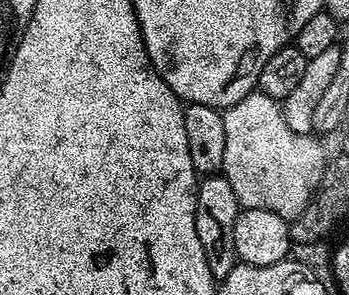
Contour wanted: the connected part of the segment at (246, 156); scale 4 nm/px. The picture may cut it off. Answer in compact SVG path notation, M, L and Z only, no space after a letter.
M256 89L223 111L225 161L221 174L233 185L243 209L269 209L288 221L310 204L323 180L329 154L311 135L298 135L285 123L280 100Z

